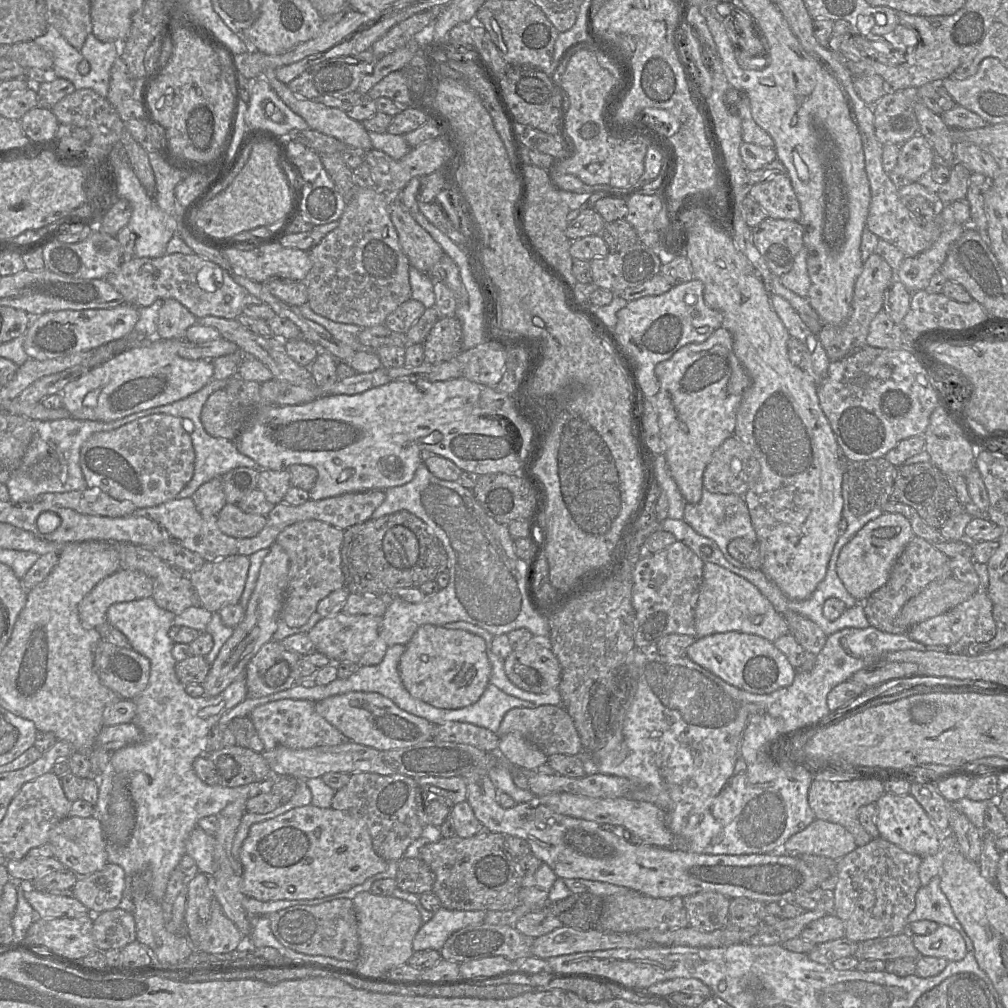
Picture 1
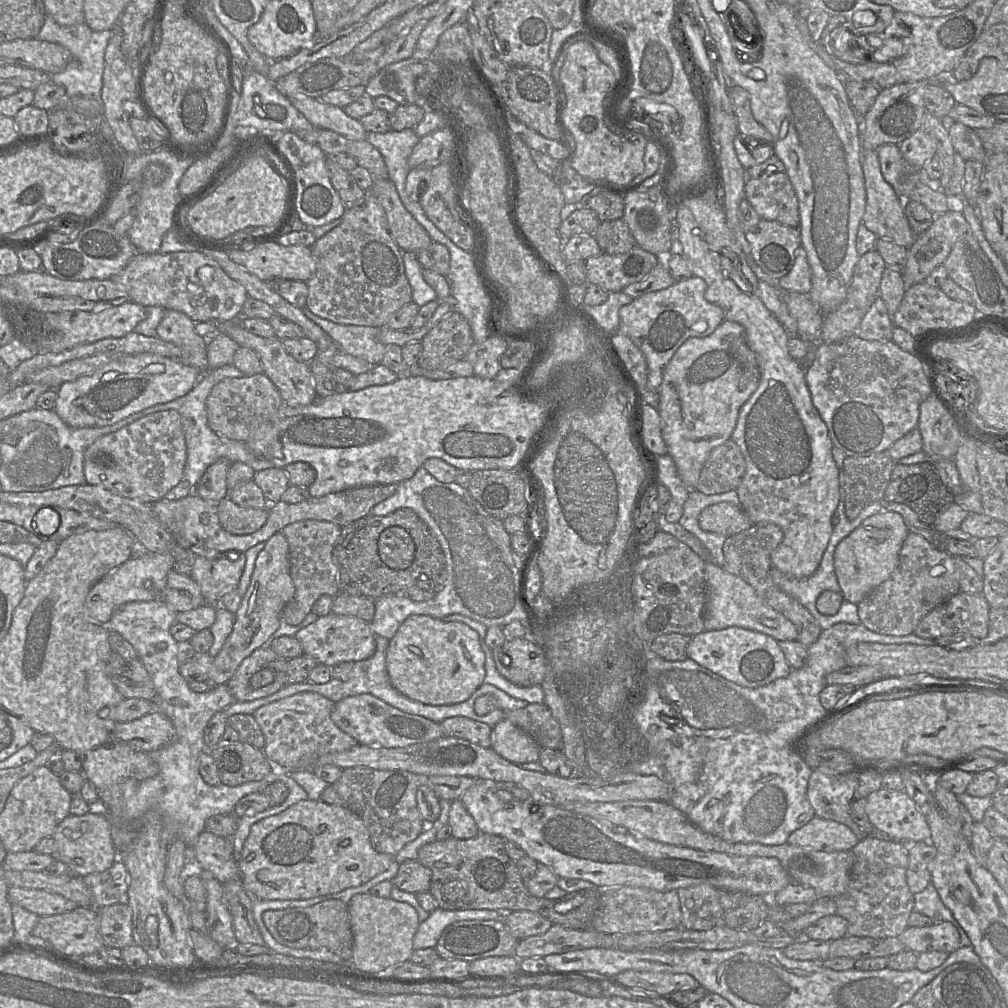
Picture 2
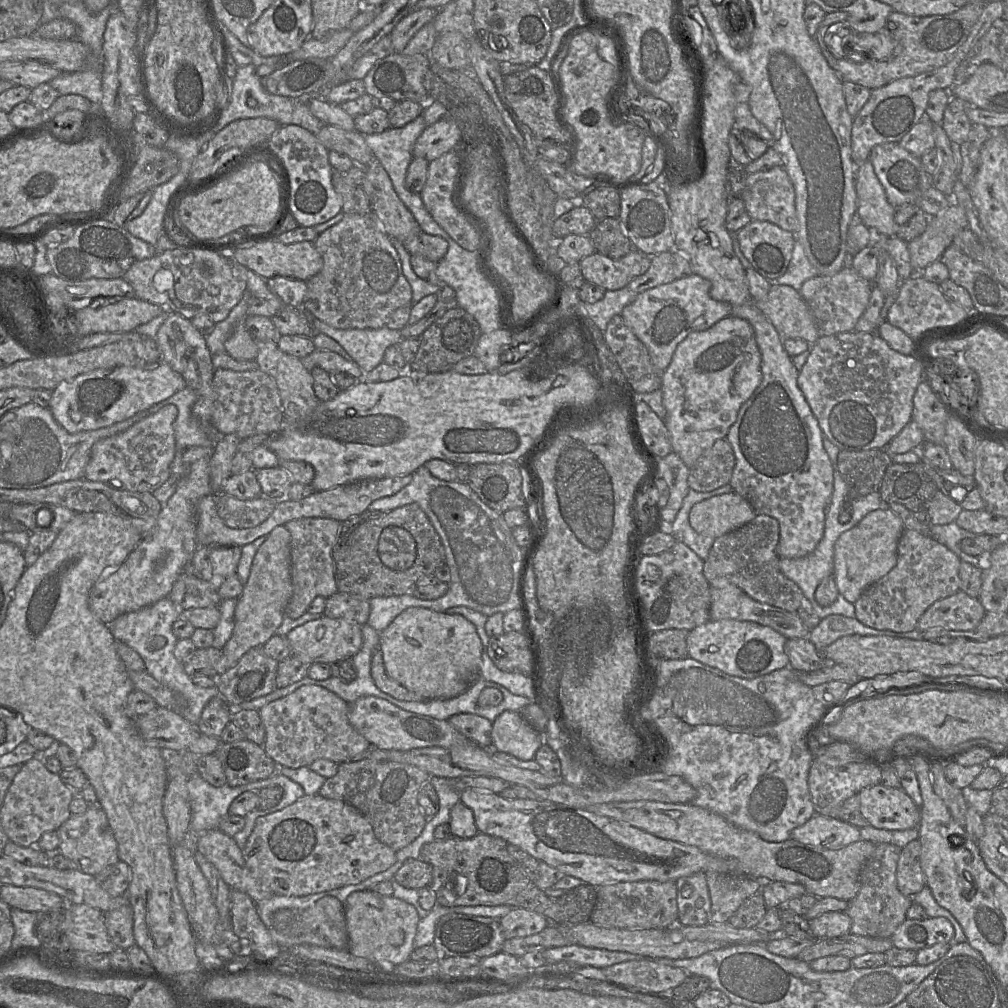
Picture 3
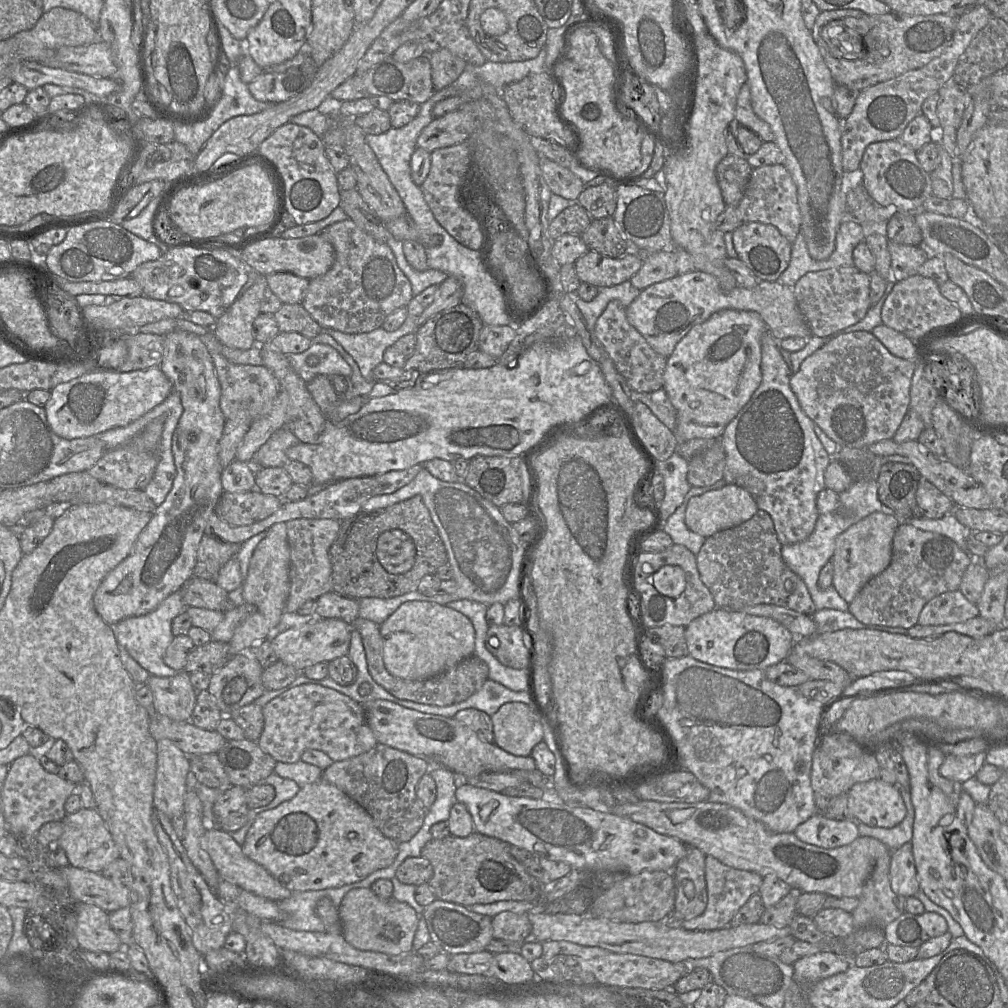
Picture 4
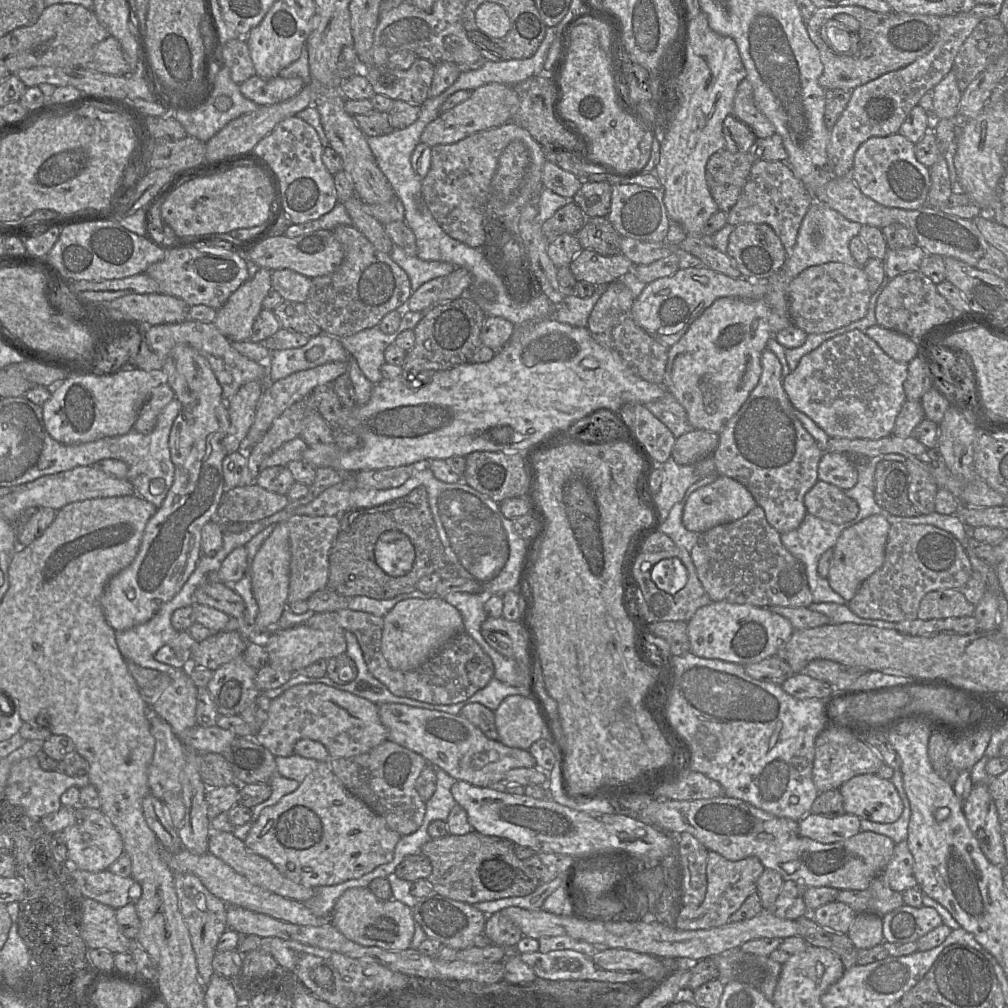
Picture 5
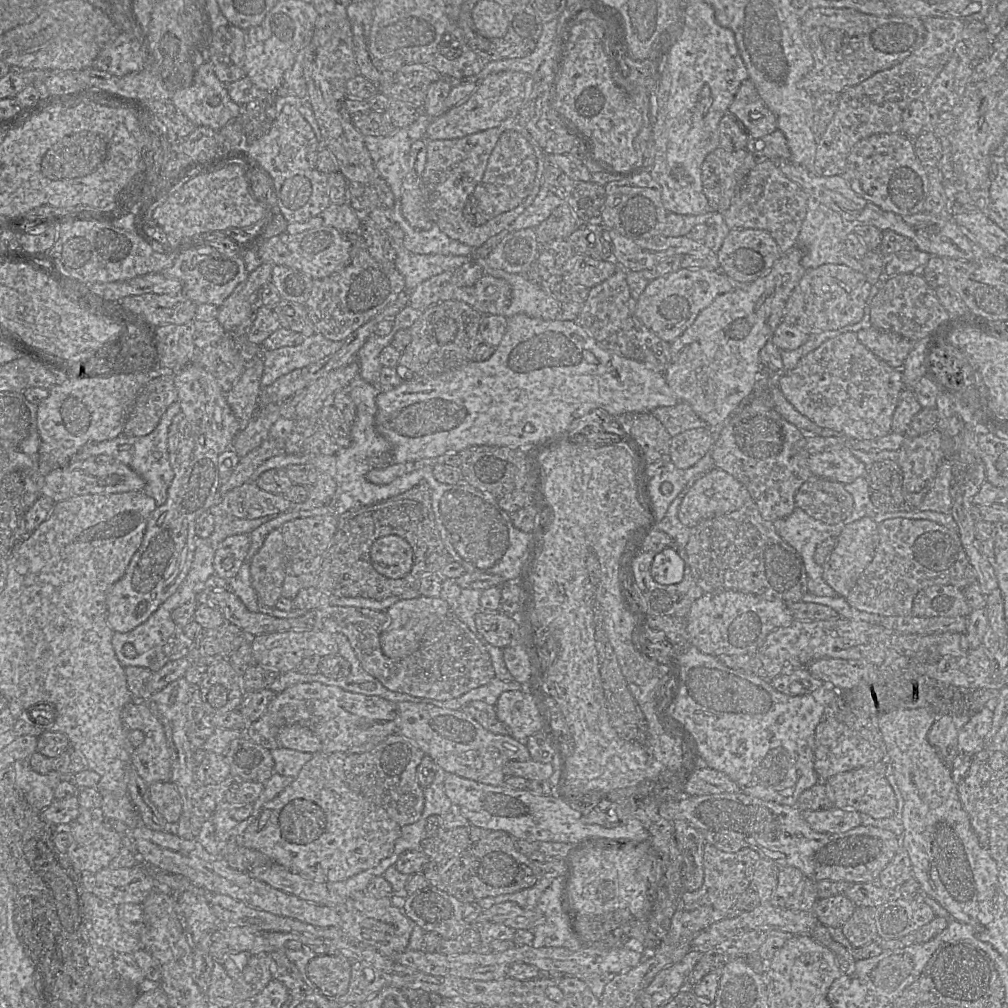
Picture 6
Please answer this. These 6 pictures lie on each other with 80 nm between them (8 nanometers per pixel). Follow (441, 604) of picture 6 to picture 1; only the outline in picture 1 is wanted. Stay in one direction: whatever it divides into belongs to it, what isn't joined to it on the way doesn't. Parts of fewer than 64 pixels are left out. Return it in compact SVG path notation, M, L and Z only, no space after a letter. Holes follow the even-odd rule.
M425 624L406 644L398 670L403 685L413 697L437 708L458 709L480 698L490 684L491 665L481 637L461 629Z

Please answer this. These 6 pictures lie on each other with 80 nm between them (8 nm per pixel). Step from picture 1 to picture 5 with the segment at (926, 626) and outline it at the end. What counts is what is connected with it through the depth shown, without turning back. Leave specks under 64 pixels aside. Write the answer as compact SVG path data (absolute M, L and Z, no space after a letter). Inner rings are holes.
M957 589L928 592L921 599L917 617L921 620L973 616L976 605L967 601Z

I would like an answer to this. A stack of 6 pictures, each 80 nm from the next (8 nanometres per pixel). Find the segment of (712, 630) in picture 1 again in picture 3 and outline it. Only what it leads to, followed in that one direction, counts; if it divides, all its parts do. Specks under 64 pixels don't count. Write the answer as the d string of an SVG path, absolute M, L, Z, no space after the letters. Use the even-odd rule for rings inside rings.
M716 577L709 583L711 592L710 620L734 619L752 621L776 630L787 639L807 638L809 636L810 630L805 627L797 615L782 608L754 600L723 577Z

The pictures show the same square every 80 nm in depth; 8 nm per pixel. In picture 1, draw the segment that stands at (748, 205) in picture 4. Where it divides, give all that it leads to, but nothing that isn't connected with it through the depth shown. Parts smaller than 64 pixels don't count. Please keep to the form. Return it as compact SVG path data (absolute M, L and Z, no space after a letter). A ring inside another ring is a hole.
M788 175L752 185L749 196L760 205L767 218L800 222L800 204Z

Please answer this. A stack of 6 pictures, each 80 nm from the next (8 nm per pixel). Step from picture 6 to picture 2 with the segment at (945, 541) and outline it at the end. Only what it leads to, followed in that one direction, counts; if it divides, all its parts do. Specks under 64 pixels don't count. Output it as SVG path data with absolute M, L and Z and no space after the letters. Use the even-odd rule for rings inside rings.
M909 532L891 576L858 604L858 616L865 627L879 634L912 634L919 621L933 608L960 591L955 557L933 547L925 538Z

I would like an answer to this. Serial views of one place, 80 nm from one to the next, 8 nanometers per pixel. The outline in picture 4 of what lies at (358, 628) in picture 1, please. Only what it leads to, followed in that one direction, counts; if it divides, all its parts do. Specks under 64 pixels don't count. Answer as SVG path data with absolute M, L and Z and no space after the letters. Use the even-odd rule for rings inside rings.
M322 618L281 633L272 633L271 637L267 639L270 639L279 661L289 664L301 672L319 662L330 662L348 655L351 631L351 625L341 619Z

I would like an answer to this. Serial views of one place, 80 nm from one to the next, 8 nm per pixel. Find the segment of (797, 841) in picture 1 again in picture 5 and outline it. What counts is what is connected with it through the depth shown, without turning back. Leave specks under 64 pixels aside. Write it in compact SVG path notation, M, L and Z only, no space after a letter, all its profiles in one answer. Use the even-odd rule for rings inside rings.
M810 812L798 824L802 836L824 844L845 840L861 831L860 818L849 813L827 817Z

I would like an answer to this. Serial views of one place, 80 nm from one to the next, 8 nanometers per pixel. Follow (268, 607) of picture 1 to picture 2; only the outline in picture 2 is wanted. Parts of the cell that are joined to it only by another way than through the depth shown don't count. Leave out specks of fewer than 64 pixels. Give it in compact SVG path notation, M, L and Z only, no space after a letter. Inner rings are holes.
M281 532L272 535L259 553L250 585L242 597L239 609L234 614L234 626L220 652L214 658L209 673L212 686L226 684L241 662L253 651L267 645L279 628L285 605L295 596L295 587L290 576L289 545Z

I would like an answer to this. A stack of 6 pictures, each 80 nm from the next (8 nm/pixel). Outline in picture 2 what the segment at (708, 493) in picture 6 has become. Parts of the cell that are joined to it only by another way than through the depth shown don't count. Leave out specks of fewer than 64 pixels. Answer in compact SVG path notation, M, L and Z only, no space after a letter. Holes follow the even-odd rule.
M728 502L704 508L698 516L698 524L703 531L725 536L738 534L752 525L742 508Z

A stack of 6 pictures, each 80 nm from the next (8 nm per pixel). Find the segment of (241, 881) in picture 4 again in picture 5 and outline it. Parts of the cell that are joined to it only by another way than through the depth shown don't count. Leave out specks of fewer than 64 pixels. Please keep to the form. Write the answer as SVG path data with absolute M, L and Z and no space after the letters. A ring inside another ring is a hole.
M212 832L209 837L208 852L221 859L254 885L282 897L304 903L314 894L314 888L298 884L282 875L271 861L250 851L244 841L238 839L232 832Z

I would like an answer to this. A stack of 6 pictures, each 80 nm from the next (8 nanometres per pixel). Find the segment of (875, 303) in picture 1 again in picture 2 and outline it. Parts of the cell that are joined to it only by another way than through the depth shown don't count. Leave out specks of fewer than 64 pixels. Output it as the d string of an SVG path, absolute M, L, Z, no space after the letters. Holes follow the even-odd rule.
M876 249L860 256L852 276L845 301L833 312L824 313L821 341L826 344L840 342L855 335L863 317L866 315L876 298L886 264Z

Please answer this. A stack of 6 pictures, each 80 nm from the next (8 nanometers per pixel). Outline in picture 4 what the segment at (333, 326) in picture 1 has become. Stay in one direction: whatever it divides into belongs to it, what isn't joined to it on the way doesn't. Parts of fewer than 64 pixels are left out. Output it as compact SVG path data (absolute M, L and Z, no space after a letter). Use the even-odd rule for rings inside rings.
M408 315L399 329L388 332L379 327L371 332L348 334L331 328L322 328L322 333L333 337L350 354L366 380L374 380L373 370L383 361L385 350L402 336L415 333L418 317Z

